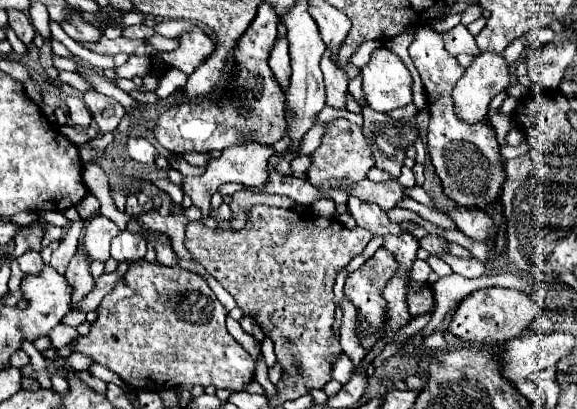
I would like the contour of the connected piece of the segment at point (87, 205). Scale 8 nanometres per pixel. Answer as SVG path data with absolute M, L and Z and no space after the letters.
M89 194L89 196L85 196L85 198L79 202L77 210L79 210L79 214L81 214L83 218L89 218L89 216L93 214L93 210L99 210L99 202L97 202L95 196Z

